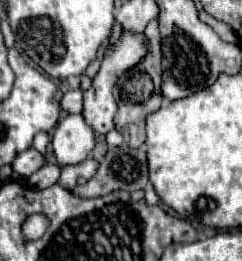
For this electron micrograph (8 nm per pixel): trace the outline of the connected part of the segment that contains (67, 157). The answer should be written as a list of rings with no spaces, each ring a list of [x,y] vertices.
[[[68,114],[58,122],[52,138],[54,156],[60,166],[84,162],[94,148],[94,132],[84,122],[82,114]]]

